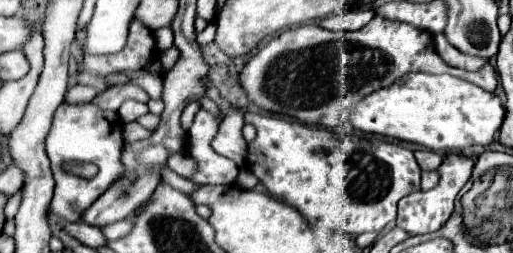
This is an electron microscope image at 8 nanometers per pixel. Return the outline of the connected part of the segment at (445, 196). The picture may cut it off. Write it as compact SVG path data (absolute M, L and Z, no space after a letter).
M448 153L444 157L442 165L438 167L440 181L438 181L436 187L432 187L430 191L416 191L416 193L400 199L398 202L396 226L402 227L410 235L422 235L422 233L432 233L432 231L440 229L448 221L448 217L452 215L452 211L454 211L454 199L456 199L458 191L470 179L472 167L474 167L474 161L470 157Z

